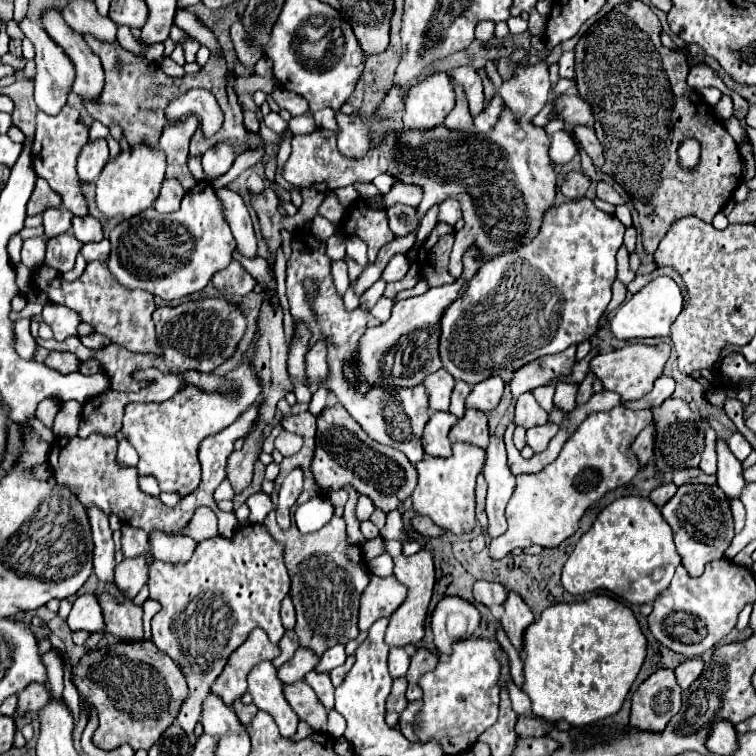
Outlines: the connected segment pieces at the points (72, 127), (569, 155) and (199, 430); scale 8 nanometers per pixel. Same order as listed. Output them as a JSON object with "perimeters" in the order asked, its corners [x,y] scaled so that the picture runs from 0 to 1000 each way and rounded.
{"perimeters":[[[[85,140],[79,151],[63,153],[58,148],[50,148],[50,167],[45,180],[45,196],[42,196],[42,214],[45,225],[53,235],[58,235],[71,254],[82,259],[82,270],[87,278],[93,278],[98,286],[114,286],[114,262],[106,254],[106,238],[101,233],[101,212],[111,190],[116,188],[116,169],[103,159],[103,146]]],[[[738,172],[728,180],[728,212],[733,217],[749,217],[754,214],[765,201],[765,190],[759,177],[751,172]]],[[[317,481],[299,495],[299,500],[315,505],[312,524],[270,521],[259,511],[246,511],[228,529],[220,532],[172,532],[164,542],[164,579],[180,593],[185,611],[185,630],[206,630],[214,651],[249,653],[265,640],[262,590],[272,577],[288,574],[302,566],[344,521],[344,505],[328,481]]]]}

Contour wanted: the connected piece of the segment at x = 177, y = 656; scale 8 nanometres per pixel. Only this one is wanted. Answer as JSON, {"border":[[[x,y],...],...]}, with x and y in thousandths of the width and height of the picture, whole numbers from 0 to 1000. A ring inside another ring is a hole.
{"border":[[[325,693],[310,704],[307,714],[283,709],[278,714],[265,717],[254,741],[243,746],[222,746],[204,741],[204,746],[198,749],[196,778],[198,791],[214,799],[214,807],[201,817],[201,849],[238,881],[249,899],[251,915],[238,937],[235,958],[249,968],[251,984],[257,987],[257,960],[265,952],[267,929],[278,918],[278,907],[291,894],[302,868],[341,828],[354,839],[362,852],[368,852],[376,839],[376,828],[370,823],[370,796],[384,783],[384,759],[373,741],[373,722],[360,714],[360,709],[347,693]]]}

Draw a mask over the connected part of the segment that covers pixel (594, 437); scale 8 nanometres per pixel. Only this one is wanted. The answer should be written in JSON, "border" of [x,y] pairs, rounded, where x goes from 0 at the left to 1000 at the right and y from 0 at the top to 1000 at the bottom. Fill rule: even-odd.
{"border":[[[823,537],[812,540],[810,545],[783,545],[780,550],[775,550],[775,556],[751,577],[743,598],[730,614],[725,614],[720,622],[709,627],[701,627],[701,632],[698,627],[685,630],[683,651],[669,669],[672,701],[648,717],[648,735],[667,738],[680,725],[698,725],[701,720],[733,725],[733,722],[741,722],[751,709],[757,709],[765,698],[765,688],[772,683],[780,667],[791,664],[802,651],[831,640],[841,630],[841,624],[847,622],[847,614],[841,603],[836,603],[833,587],[860,558],[862,558],[860,542],[831,542]]]}

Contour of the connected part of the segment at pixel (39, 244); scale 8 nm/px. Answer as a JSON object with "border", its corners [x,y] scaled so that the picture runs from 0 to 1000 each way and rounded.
{"border":[[[40,315],[32,317],[29,325],[29,349],[40,357],[48,357],[58,347],[58,333],[61,333],[61,320],[56,315]]]}

